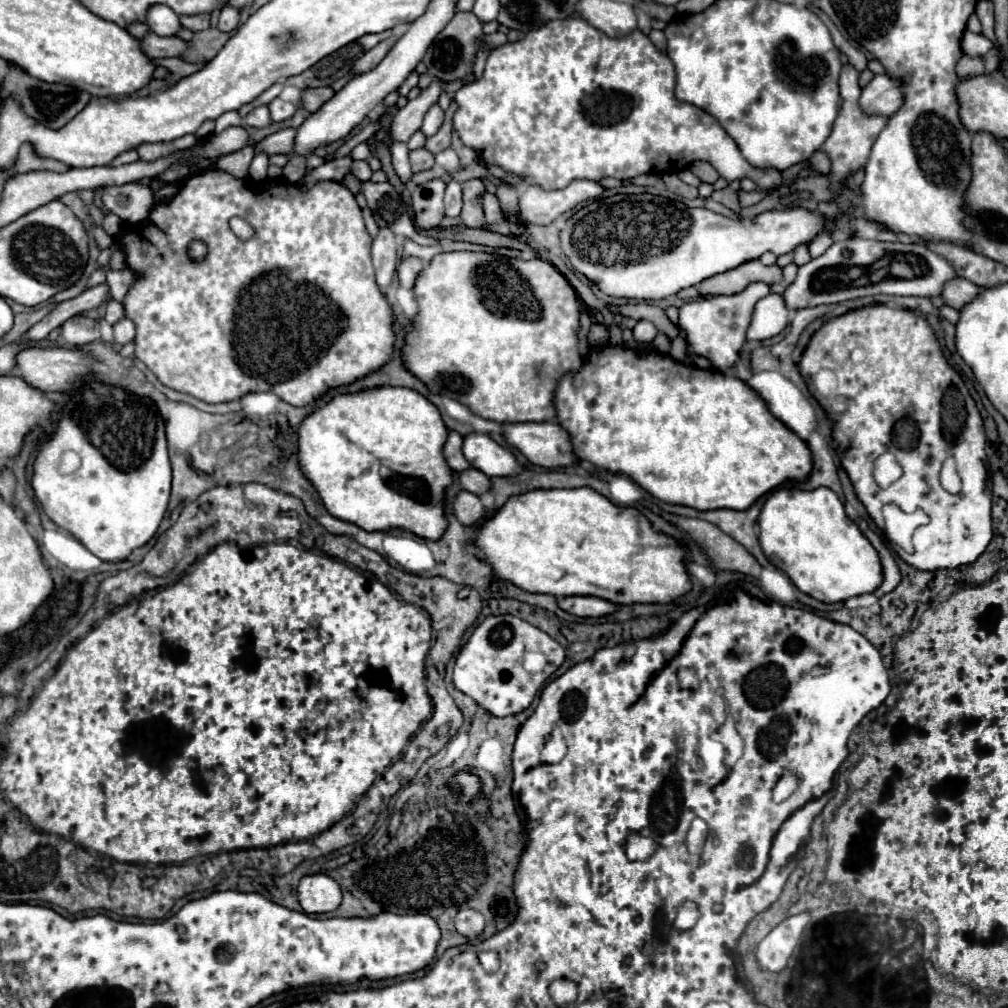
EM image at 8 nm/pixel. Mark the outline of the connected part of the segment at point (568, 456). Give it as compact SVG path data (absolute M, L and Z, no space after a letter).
M558 422L502 424L504 440L518 448L532 464L544 468L570 466L576 458L570 438Z

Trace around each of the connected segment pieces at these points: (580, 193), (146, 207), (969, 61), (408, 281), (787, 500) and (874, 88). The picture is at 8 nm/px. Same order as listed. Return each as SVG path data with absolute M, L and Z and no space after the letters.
M574 180L562 190L542 190L540 186L522 186L520 212L522 222L550 224L576 204L598 198L604 188L594 180Z
M130 182L124 186L106 186L100 196L106 210L114 212L126 222L142 222L154 206L154 194L150 186Z
M962 54L962 58L956 64L956 76L958 80L966 80L966 78L974 78L984 74L984 58L982 56L968 56Z
M406 256L406 258L402 258L400 264L398 264L398 270L396 270L398 280L400 280L400 286L404 286L404 288L410 290L410 288L414 286L416 274L418 274L422 268L424 268L424 262L418 260L416 256Z
M778 488L758 516L760 544L766 558L782 570L794 586L826 604L844 602L852 596L872 592L882 584L882 564L858 526L846 516L844 504L830 488Z
M888 74L874 76L872 82L862 90L860 106L866 114L886 114L892 116L904 104L902 80Z

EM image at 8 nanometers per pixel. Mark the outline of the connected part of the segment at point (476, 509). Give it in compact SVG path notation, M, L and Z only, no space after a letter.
M460 490L456 494L452 508L454 508L456 518L464 526L476 526L486 516L486 510L484 510L480 498L476 494L472 494L472 492L466 492L466 490Z

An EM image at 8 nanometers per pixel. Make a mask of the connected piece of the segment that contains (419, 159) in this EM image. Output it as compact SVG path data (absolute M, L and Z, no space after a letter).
M418 148L410 152L410 164L412 164L412 172L430 170L434 166L434 156L426 148Z

